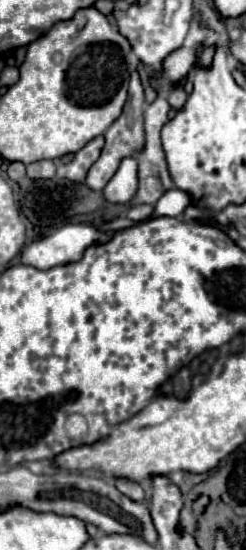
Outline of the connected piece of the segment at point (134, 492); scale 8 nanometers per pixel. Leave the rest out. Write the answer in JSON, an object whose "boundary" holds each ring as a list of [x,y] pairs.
{"boundary":[[[117,479],[115,485],[131,501],[139,501],[139,503],[141,501],[147,501],[147,495],[145,495],[145,489],[143,489],[141,483],[131,483],[131,481],[125,481],[125,479]]]}

